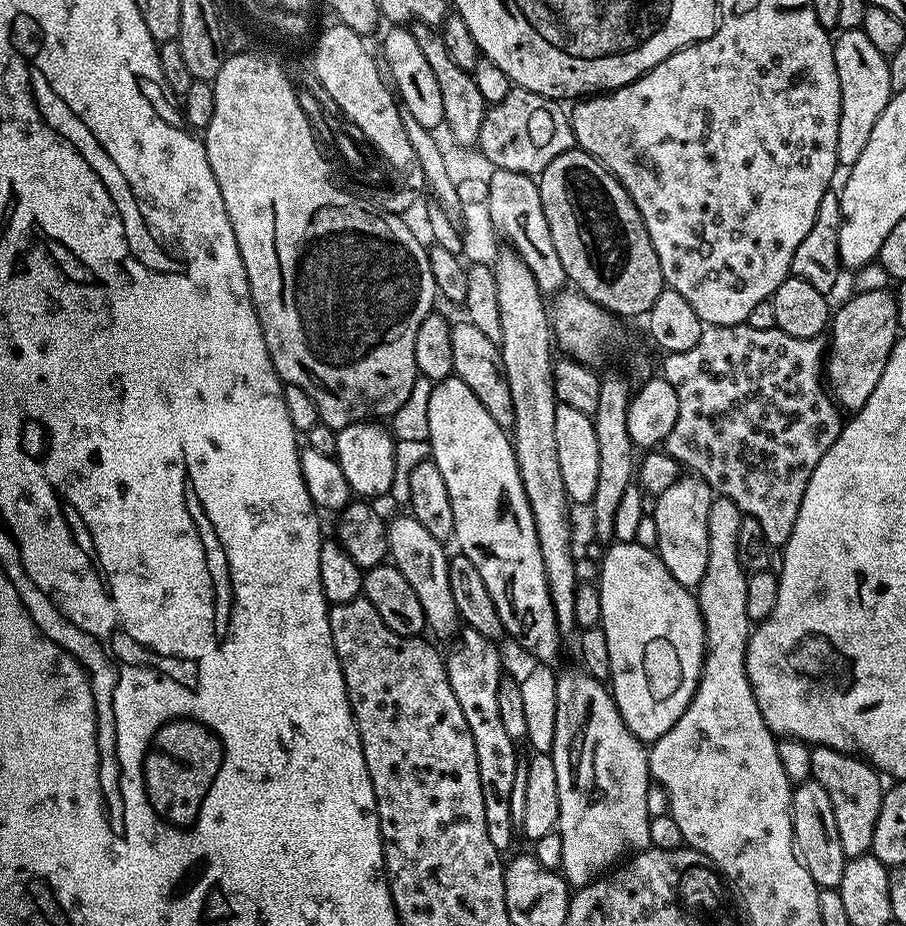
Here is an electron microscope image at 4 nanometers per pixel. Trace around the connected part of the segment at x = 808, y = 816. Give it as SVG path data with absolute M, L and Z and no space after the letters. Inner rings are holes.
M811 778L792 789L792 842L796 846L796 855L804 863L810 878L814 878L817 888L839 889L846 857L842 841L838 839L838 825L834 823L834 806L830 798L826 798L826 790Z

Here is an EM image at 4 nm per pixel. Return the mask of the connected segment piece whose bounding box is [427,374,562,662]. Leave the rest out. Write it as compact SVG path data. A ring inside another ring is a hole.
M453 374L447 380L439 381L430 394L427 443L432 444L430 459L438 466L438 474L442 474L442 482L446 482L446 490L450 493L450 507L454 509L454 544L460 547L457 548L459 555L470 558L478 574L482 574L482 582L486 582L494 606L498 606L498 618L502 618L505 633L513 636L530 655L537 656L537 661L552 662L560 652L562 633L554 614L538 534L509 433L490 418L486 406L474 398L474 390Z

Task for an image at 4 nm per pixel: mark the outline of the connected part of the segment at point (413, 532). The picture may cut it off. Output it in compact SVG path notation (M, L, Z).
M410 514L389 519L387 526L388 555L391 563L395 564L402 574L406 574L406 582L410 582L414 594L418 594L418 602L422 602L425 625L440 638L450 637L456 630L459 631L460 619L450 591L450 556L444 550L443 541L427 533L426 526L422 526L422 522L418 522Z

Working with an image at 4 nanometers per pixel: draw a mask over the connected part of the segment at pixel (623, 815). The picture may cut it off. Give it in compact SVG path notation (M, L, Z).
M583 670L561 671L556 677L556 685L558 718L554 722L550 755L554 762L554 774L558 777L558 831L562 838L560 868L563 879L577 889L591 884L617 862L645 851L653 843L652 820L648 817L648 748L645 741L639 740L626 726L611 691L601 681Z

